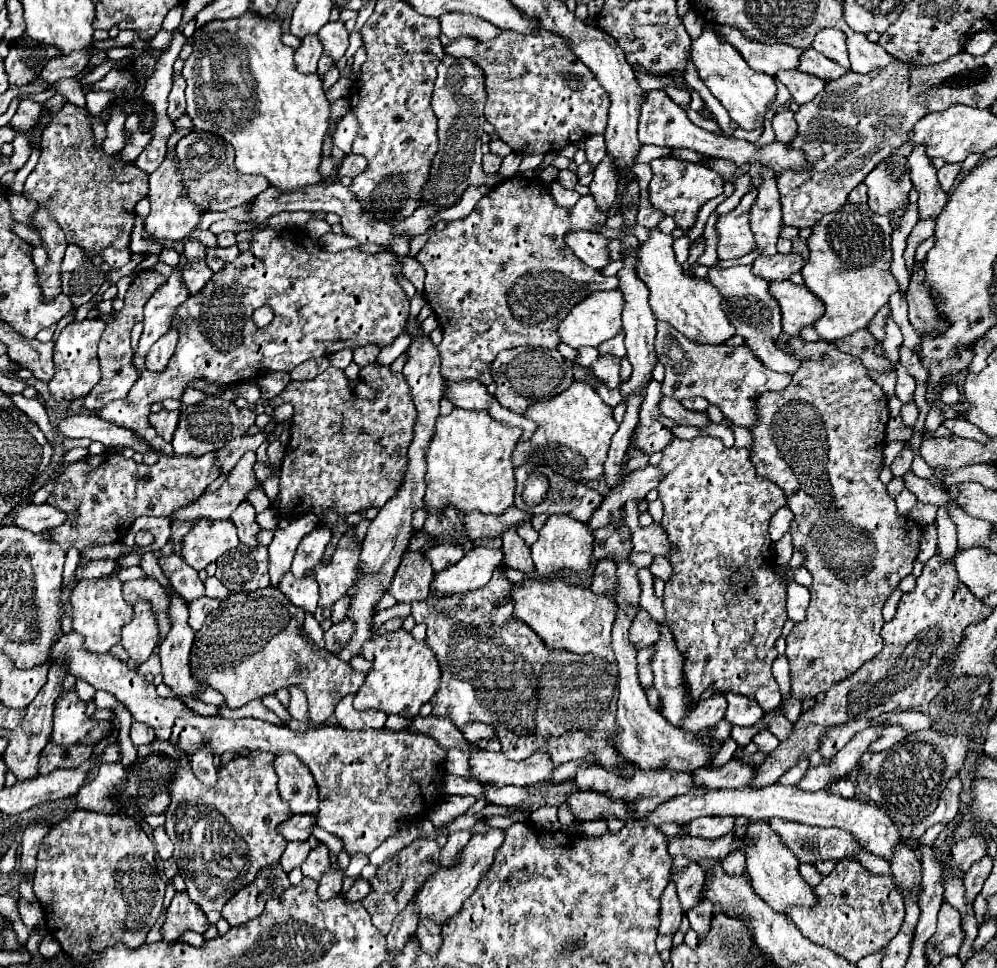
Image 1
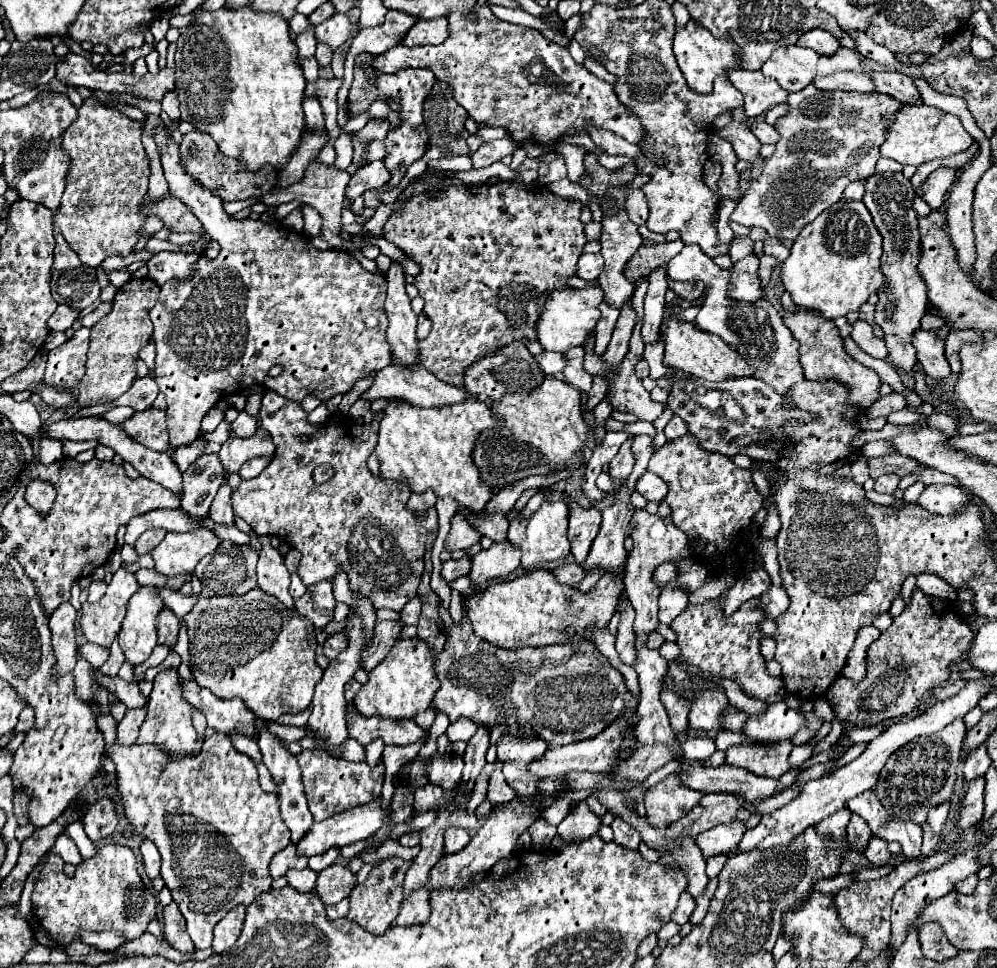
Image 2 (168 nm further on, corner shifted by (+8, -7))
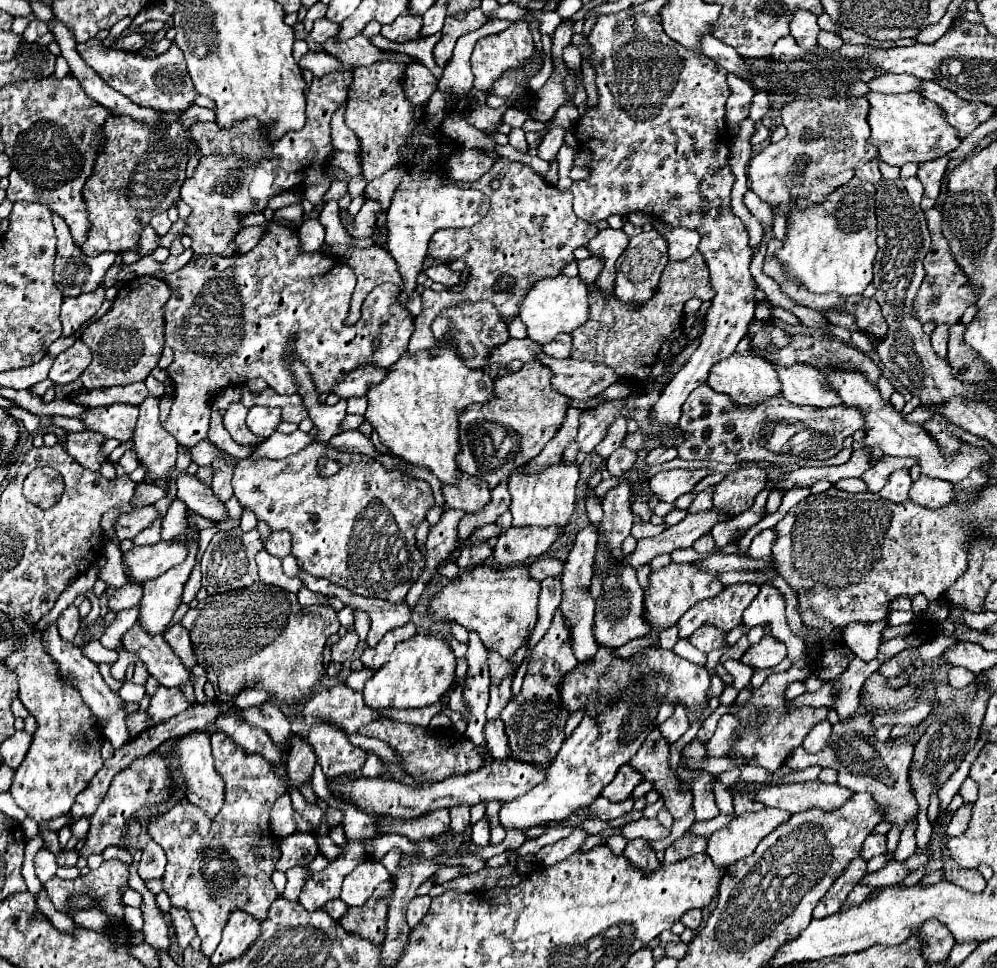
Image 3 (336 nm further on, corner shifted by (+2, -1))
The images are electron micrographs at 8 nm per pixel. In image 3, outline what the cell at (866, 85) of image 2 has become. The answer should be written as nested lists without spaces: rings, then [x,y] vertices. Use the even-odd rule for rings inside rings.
[[[885,73],[879,77],[873,77],[869,83],[869,91],[877,93],[897,93],[897,91],[915,91],[919,89],[919,79],[911,75],[895,75]]]

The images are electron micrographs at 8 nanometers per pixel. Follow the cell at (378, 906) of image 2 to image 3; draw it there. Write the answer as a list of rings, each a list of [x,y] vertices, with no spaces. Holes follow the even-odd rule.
[[[387,879],[379,885],[379,889],[373,891],[373,895],[365,901],[361,907],[349,907],[347,913],[339,919],[343,929],[349,929],[351,933],[359,933],[361,937],[367,937],[375,943],[381,943],[385,939],[385,927],[387,927],[387,909],[391,895],[395,891],[393,879]]]

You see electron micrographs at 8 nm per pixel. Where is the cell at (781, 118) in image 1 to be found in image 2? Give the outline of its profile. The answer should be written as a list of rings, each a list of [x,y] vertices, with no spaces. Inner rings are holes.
[[[753,121],[751,133],[753,133],[761,143],[771,143],[771,145],[777,143],[777,131],[775,131],[771,125],[767,125],[765,121]]]

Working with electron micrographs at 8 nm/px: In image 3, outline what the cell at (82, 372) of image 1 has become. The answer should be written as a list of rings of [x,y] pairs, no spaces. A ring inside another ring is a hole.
[[[77,339],[69,349],[59,353],[55,357],[55,363],[49,371],[49,379],[57,385],[67,385],[79,379],[79,375],[89,367],[91,363],[91,349],[83,339]]]

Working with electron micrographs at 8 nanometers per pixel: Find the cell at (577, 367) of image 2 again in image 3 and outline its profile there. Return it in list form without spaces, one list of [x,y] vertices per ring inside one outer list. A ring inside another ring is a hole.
[[[563,333],[563,337],[557,337],[553,343],[543,345],[543,351],[545,351],[545,355],[555,357],[555,359],[569,359],[571,351],[573,351],[573,337]]]

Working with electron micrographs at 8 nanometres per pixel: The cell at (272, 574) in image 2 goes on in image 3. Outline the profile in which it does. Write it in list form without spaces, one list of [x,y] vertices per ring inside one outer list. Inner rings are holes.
[[[261,549],[261,553],[257,555],[257,567],[259,567],[259,581],[267,583],[267,585],[275,585],[281,589],[287,589],[291,593],[297,593],[303,587],[301,579],[293,579],[287,577],[281,569],[281,559],[271,555],[267,549]]]

